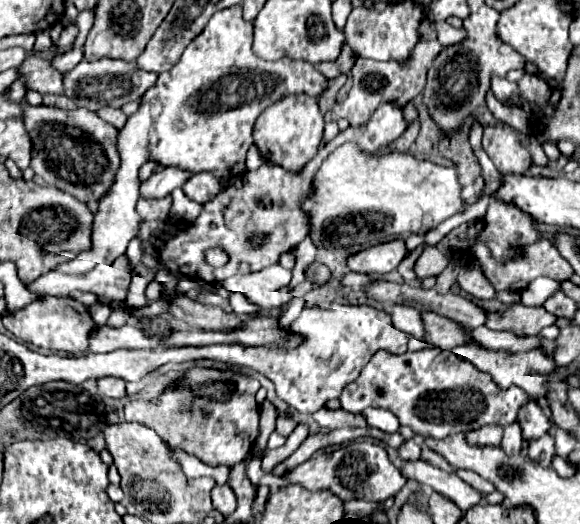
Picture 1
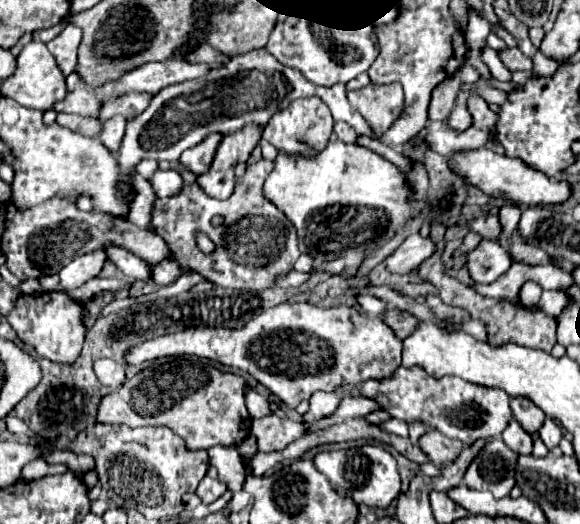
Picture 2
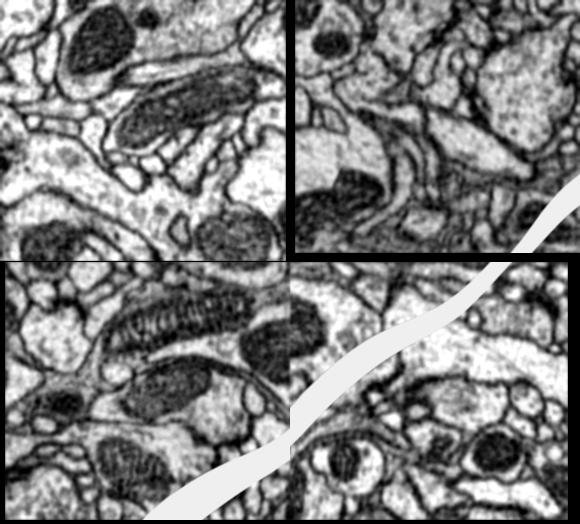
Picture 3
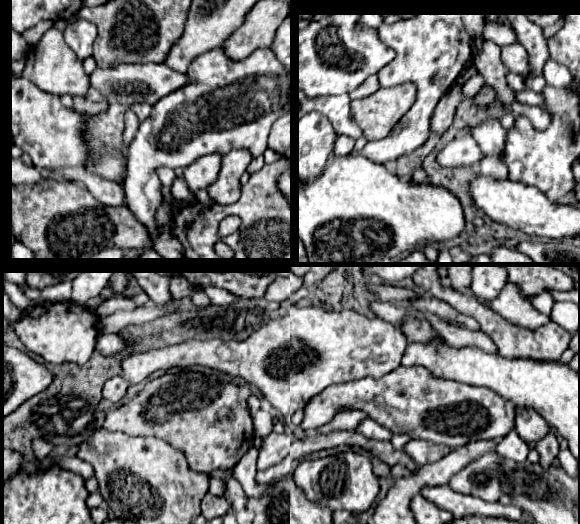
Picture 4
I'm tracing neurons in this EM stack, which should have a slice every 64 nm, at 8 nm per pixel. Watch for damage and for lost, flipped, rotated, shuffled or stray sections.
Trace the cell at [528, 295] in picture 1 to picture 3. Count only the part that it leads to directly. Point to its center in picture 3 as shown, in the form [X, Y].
[514, 293]

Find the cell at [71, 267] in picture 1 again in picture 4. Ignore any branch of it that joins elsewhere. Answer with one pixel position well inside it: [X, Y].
[89, 284]

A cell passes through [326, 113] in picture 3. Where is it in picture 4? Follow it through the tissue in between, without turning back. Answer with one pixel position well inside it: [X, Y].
[344, 145]

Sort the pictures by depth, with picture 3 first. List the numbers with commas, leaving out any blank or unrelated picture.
3, 2, 4, 1

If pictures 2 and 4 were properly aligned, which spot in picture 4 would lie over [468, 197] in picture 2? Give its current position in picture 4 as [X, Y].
[468, 221]

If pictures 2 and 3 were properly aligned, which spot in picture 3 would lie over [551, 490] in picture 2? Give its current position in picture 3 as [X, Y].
[558, 474]

